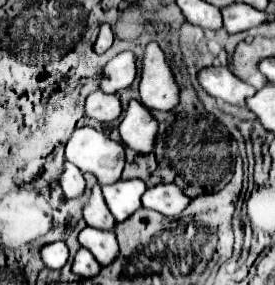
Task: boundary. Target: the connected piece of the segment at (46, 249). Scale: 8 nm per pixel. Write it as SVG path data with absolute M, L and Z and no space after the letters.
M63 241L41 247L41 259L47 269L61 269L67 263L67 257L69 257L69 249Z

